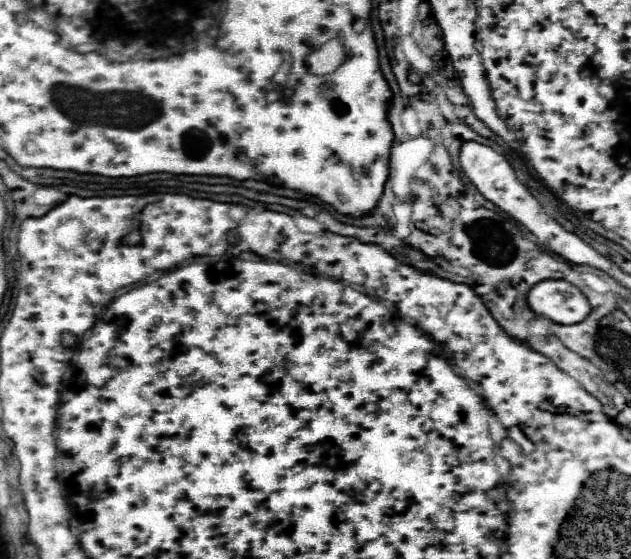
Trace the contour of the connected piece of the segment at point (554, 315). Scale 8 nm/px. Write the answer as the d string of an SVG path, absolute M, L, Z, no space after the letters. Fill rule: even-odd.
M540 281L536 283L526 297L528 307L558 325L580 323L590 311L588 299L572 287L568 281Z

